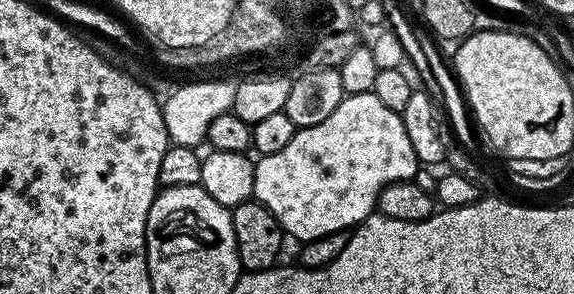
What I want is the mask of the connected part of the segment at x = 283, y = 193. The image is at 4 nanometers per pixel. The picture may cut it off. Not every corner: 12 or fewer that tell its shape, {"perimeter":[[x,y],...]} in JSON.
{"perimeter":[[351,93],[254,161],[301,243],[350,231],[420,162],[402,114]]}

